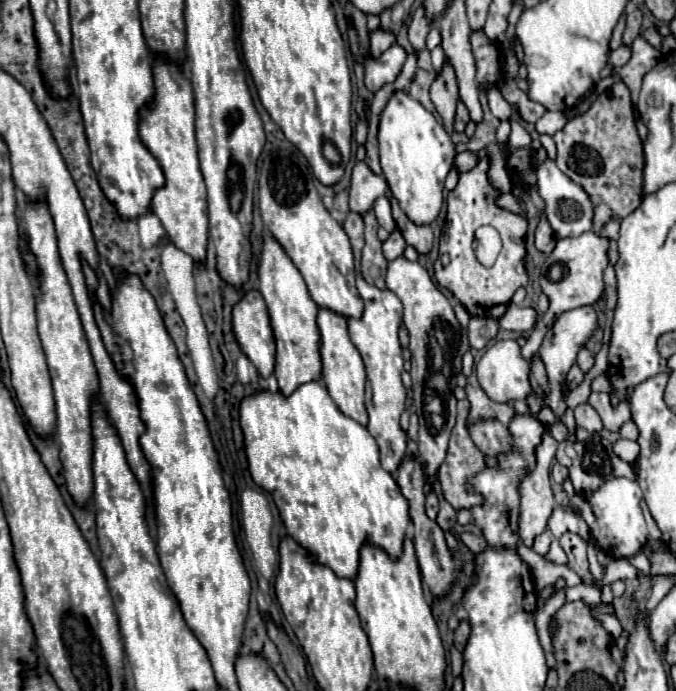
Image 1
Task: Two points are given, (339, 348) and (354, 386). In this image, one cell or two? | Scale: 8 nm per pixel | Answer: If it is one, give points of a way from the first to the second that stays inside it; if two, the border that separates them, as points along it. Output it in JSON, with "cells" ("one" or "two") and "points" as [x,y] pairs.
{"cells":"one","points":[[354,366]]}

